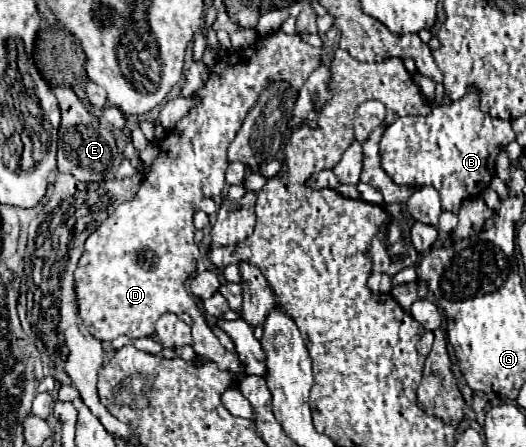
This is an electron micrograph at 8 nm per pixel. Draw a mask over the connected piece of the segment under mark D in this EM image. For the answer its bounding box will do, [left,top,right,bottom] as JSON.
[75,29,321,381]

